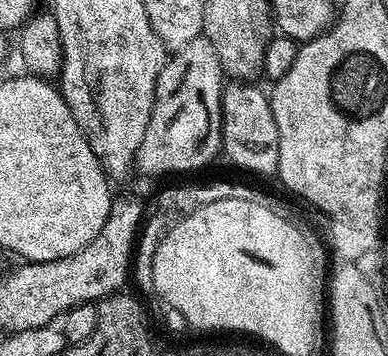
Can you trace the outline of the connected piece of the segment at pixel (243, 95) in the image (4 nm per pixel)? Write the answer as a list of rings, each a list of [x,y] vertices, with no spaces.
[[[246,81],[229,82],[222,92],[222,146],[224,155],[238,167],[246,167],[254,173],[266,174],[277,170],[279,161],[279,129],[276,128],[275,118],[272,117],[269,96],[252,83]]]

